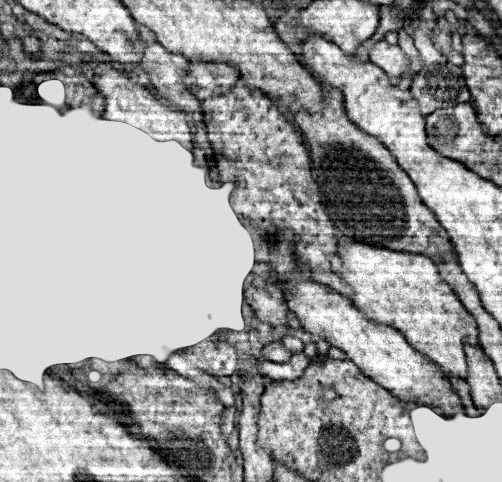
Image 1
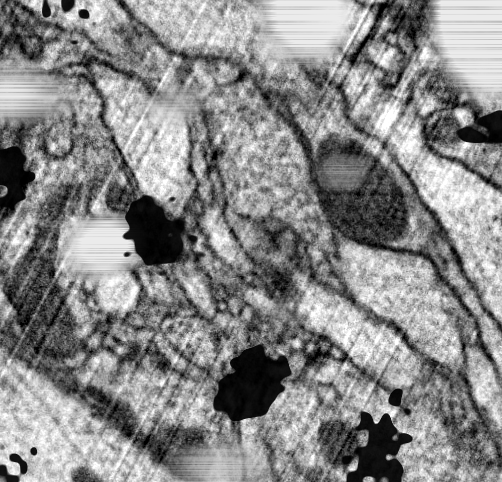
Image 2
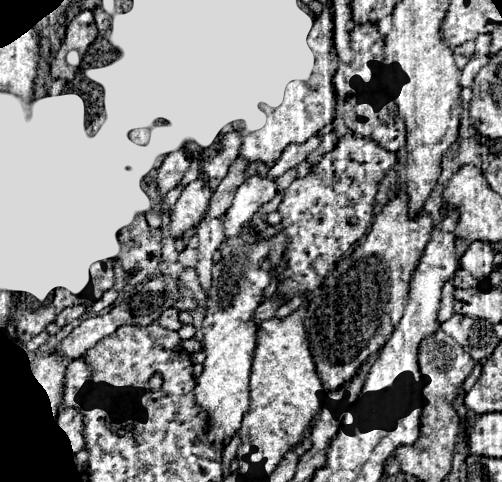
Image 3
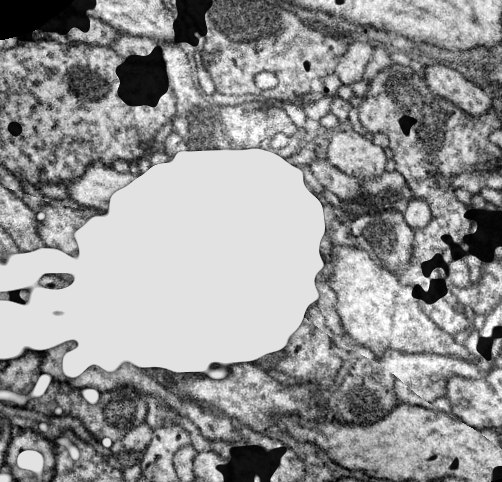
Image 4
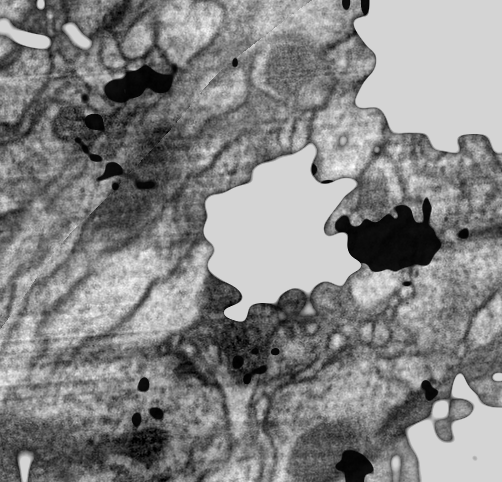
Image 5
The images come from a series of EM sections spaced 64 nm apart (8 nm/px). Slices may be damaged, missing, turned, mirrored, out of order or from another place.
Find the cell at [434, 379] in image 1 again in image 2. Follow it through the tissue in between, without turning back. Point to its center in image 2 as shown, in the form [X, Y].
[378, 349]

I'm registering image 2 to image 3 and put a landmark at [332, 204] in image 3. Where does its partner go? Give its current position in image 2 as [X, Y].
[259, 152]

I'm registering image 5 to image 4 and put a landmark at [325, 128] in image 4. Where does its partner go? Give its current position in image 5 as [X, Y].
[358, 322]

